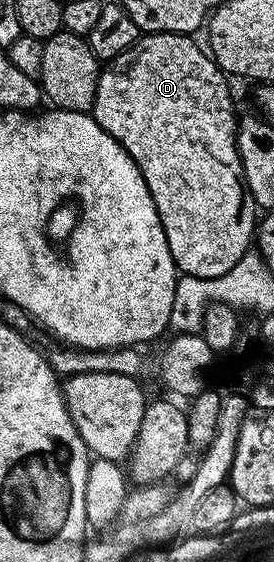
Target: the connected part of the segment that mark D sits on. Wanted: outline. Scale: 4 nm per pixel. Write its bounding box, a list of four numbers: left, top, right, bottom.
[93,34,257,278]

